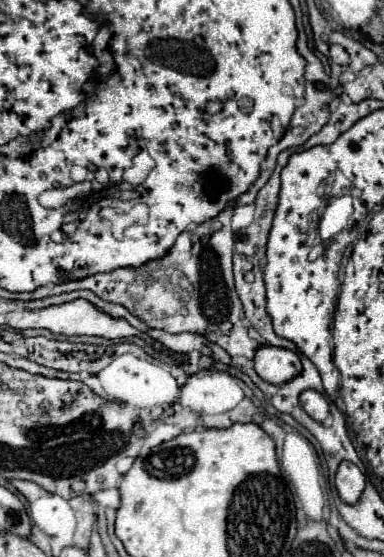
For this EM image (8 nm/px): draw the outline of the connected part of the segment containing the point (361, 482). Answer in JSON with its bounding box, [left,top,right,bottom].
[335,461,365,505]

